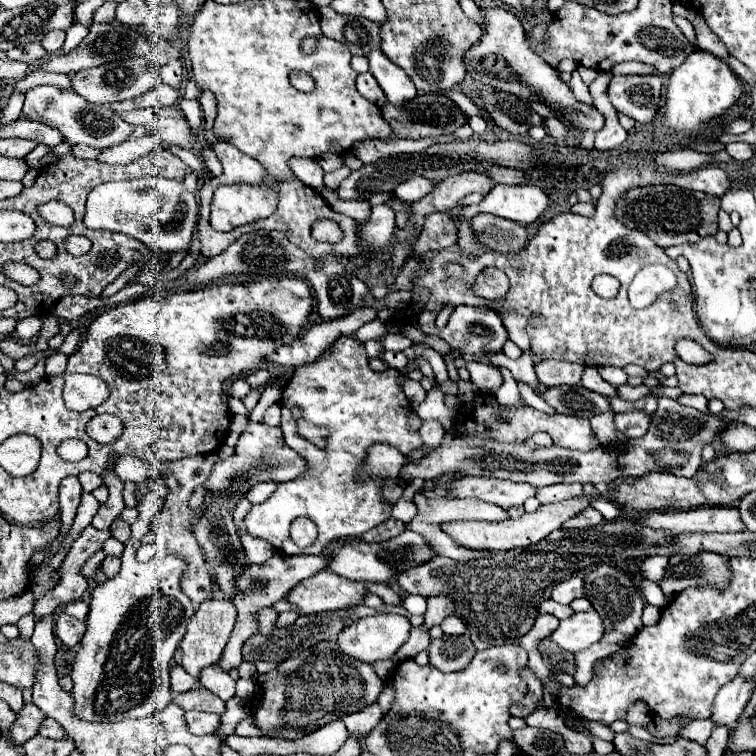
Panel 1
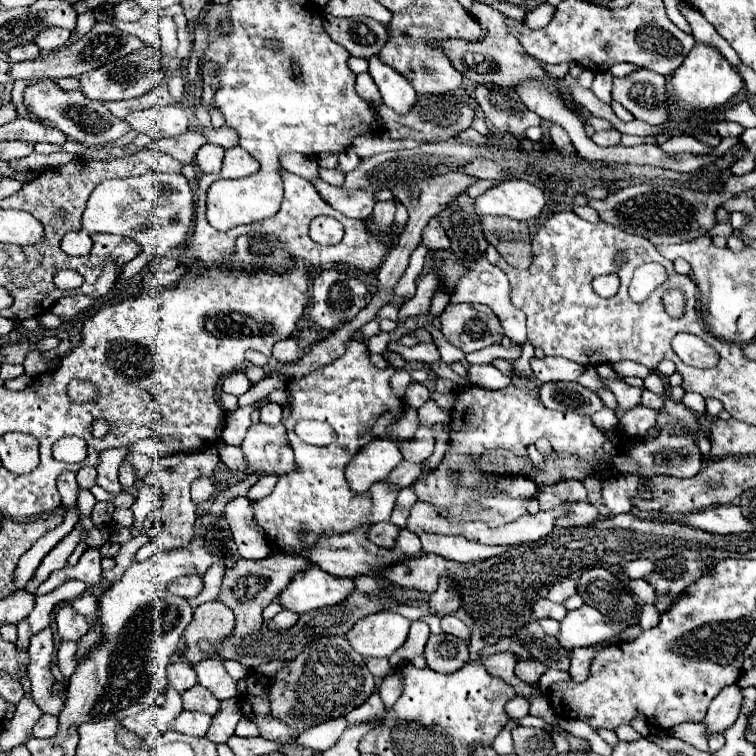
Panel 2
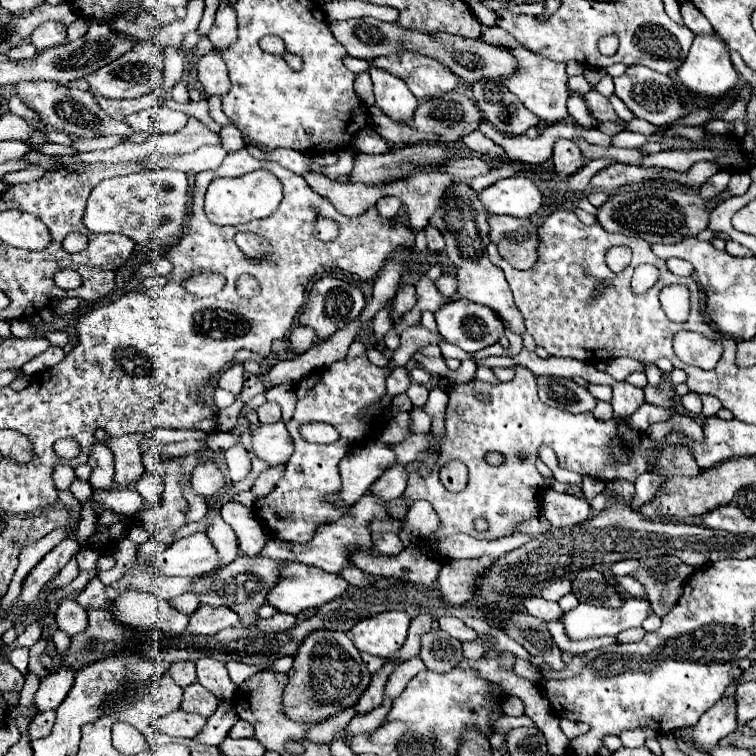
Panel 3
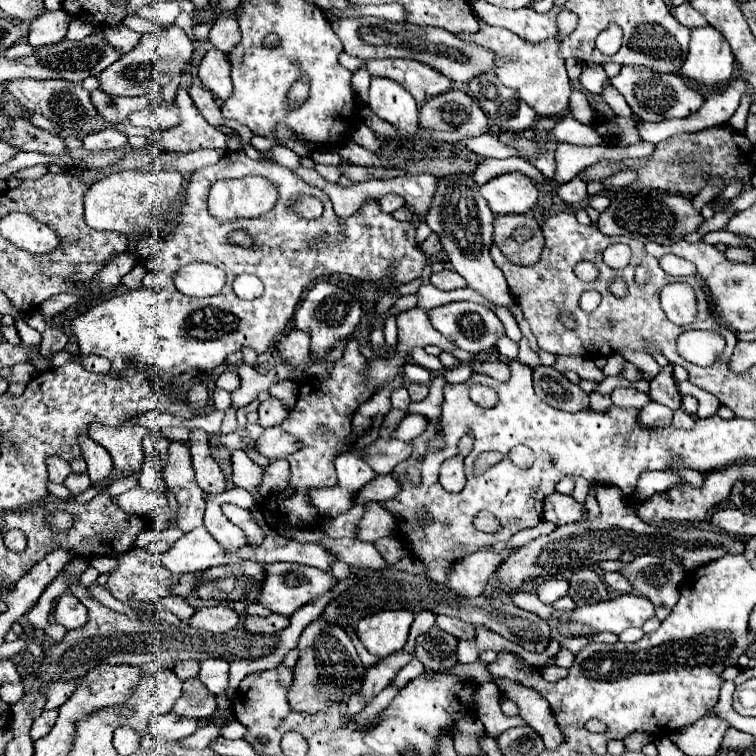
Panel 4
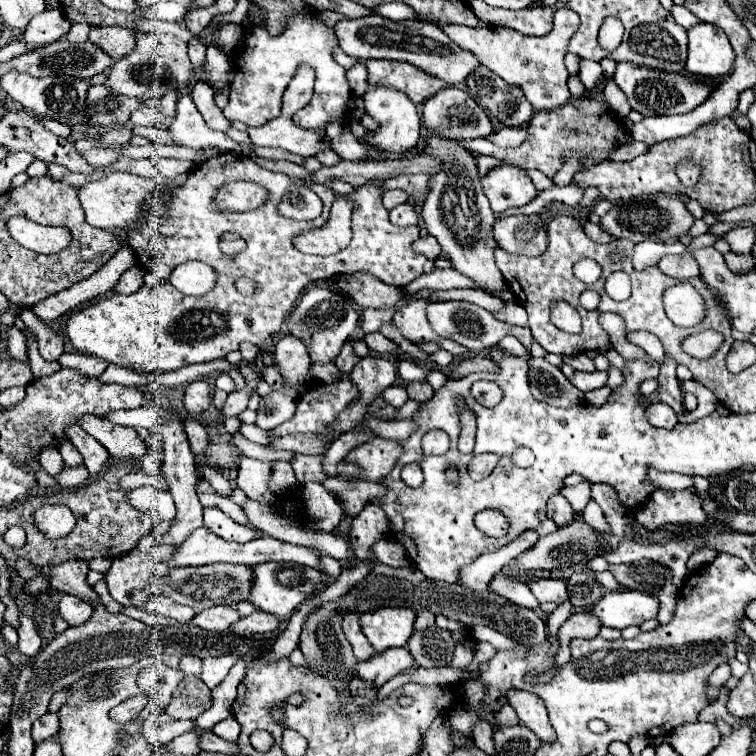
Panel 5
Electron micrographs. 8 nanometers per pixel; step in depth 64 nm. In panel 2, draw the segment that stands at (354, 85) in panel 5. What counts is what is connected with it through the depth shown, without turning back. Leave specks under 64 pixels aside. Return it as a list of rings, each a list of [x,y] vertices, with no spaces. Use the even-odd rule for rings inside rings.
[[[368,72],[358,74],[356,78],[356,92],[362,100],[366,100],[370,106],[380,106],[380,94],[376,92],[376,84],[372,80],[372,76],[368,76]]]

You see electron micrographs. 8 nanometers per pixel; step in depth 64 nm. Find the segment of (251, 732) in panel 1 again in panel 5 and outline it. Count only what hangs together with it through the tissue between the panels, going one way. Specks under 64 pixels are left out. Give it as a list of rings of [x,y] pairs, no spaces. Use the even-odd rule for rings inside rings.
[[[228,716],[228,718],[220,720],[212,730],[214,730],[214,734],[218,734],[222,740],[226,740],[226,742],[236,742],[236,740],[238,740],[238,734],[240,734],[240,724],[238,724],[232,716]]]

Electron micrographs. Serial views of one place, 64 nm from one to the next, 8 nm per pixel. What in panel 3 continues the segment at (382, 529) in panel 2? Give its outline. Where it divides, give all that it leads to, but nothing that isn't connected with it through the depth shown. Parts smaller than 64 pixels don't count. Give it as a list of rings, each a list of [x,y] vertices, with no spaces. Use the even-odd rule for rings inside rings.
[[[392,532],[390,534],[374,534],[372,542],[374,542],[374,548],[384,556],[398,556],[404,548],[402,540]]]

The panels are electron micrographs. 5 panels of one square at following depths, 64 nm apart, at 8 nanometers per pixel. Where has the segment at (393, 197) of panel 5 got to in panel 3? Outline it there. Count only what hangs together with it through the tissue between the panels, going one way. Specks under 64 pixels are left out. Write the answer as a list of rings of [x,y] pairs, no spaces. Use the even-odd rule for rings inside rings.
[[[380,198],[376,202],[376,208],[380,212],[380,216],[384,218],[394,218],[398,214],[398,210],[402,208],[402,202],[398,198]]]

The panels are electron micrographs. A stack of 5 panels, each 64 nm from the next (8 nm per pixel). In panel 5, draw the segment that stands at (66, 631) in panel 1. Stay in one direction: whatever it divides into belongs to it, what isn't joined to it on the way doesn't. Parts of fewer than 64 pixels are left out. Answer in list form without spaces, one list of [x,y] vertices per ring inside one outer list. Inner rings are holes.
[[[64,594],[60,598],[60,606],[58,606],[58,612],[64,616],[64,620],[70,624],[70,626],[80,626],[84,624],[90,614],[92,614],[92,604],[90,602],[72,602],[72,596]]]

